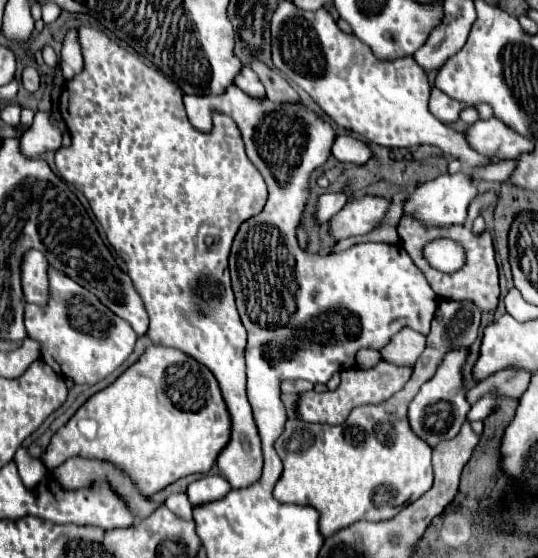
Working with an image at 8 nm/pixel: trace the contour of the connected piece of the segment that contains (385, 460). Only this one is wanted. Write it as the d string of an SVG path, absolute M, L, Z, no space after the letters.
M441 300L427 336L427 352L415 364L411 380L401 392L379 404L363 404L351 410L343 424L309 424L295 418L285 422L275 450L283 462L281 480L275 486L275 498L289 504L309 504L321 512L323 536L333 534L357 520L387 520L403 506L421 498L433 484L431 446L419 438L407 420L407 406L419 392L449 348L473 344L477 338L481 310L469 302Z

